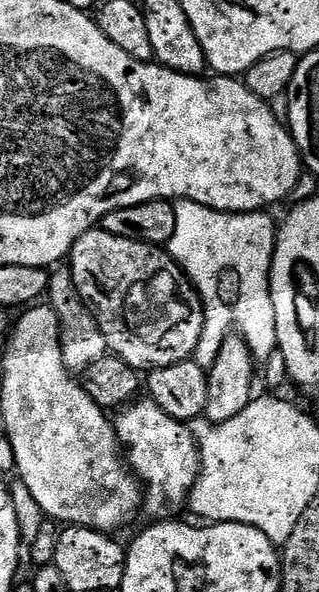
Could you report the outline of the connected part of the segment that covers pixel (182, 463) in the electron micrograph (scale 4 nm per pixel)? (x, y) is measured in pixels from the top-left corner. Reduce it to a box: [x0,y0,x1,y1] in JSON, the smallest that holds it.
[113,401,200,520]

